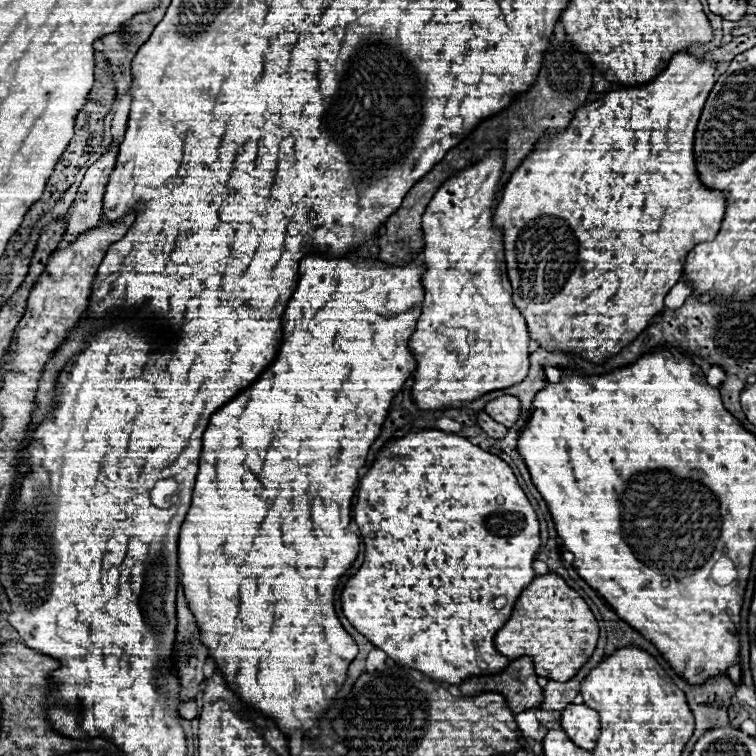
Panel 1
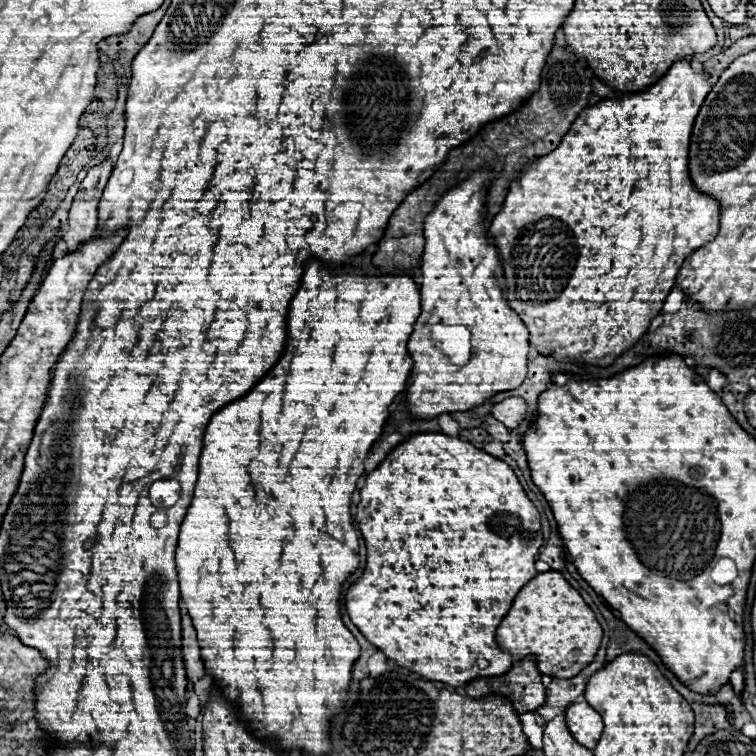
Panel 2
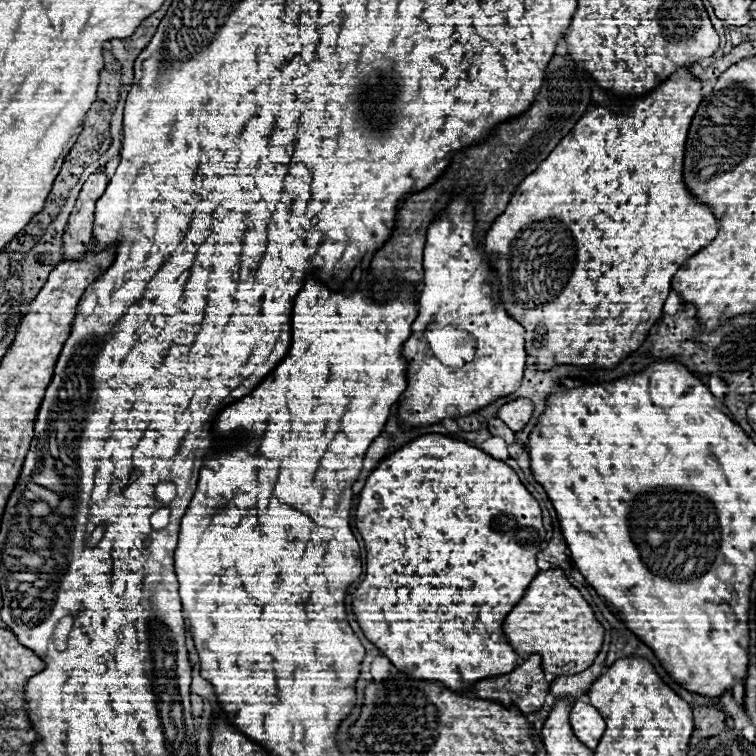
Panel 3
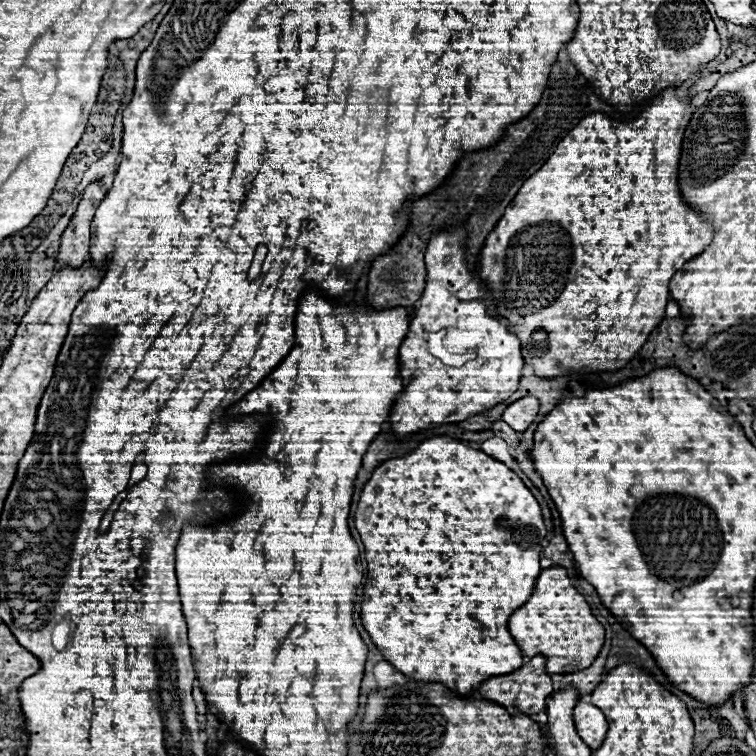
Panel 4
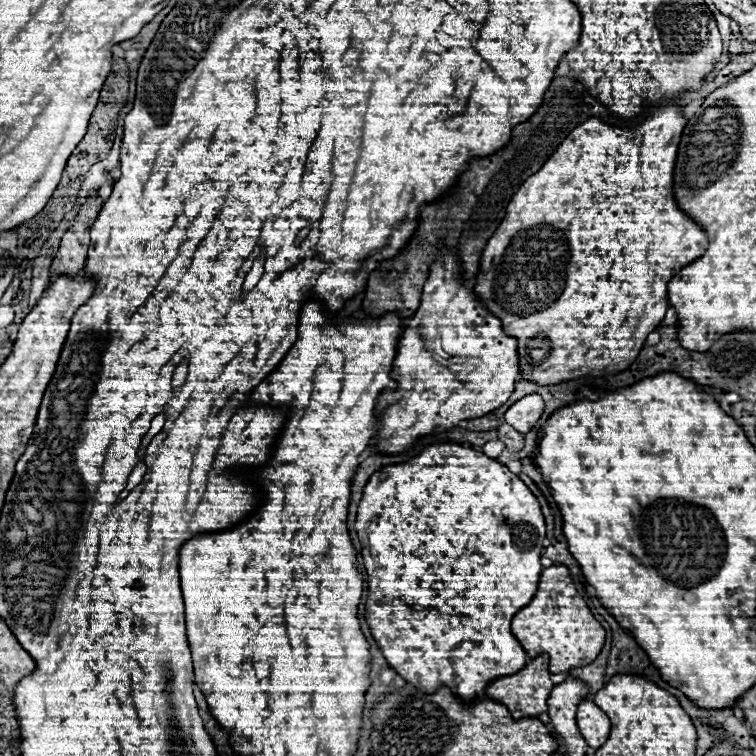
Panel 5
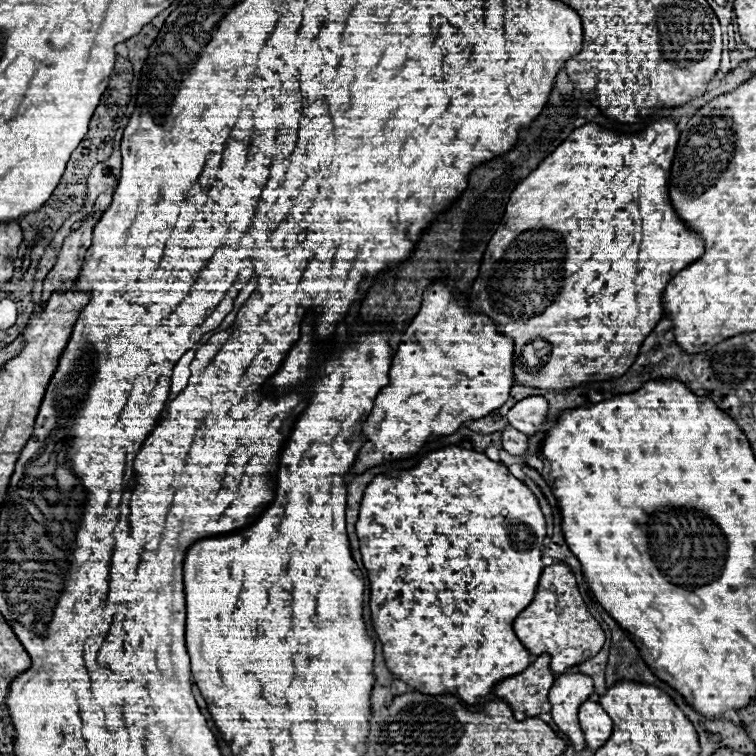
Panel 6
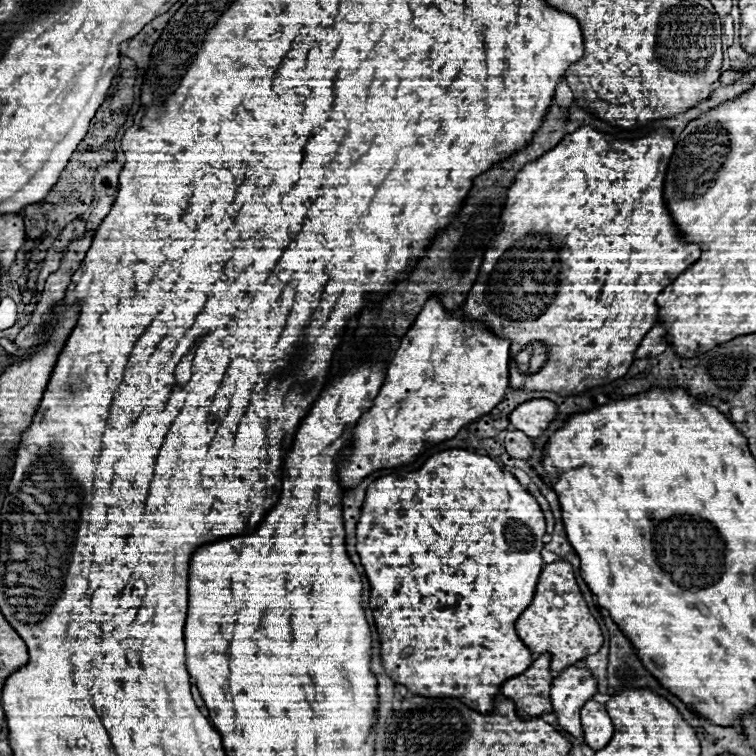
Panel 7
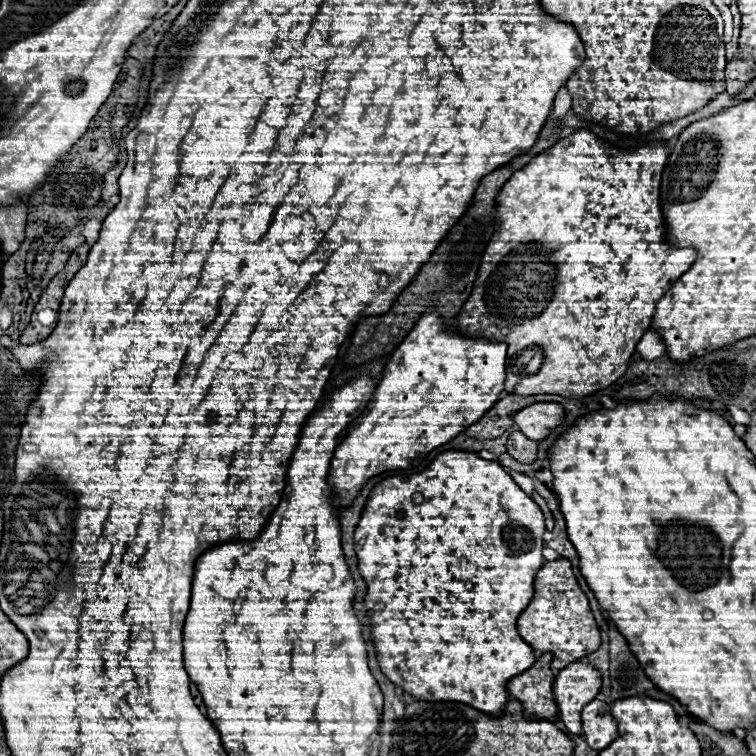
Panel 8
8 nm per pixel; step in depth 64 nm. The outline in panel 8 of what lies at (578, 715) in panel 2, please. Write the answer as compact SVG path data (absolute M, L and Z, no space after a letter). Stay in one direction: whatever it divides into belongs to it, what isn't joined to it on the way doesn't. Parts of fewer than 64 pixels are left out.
M592 700L582 710L582 734L590 748L602 750L618 736L616 720L610 714L610 706L600 700Z

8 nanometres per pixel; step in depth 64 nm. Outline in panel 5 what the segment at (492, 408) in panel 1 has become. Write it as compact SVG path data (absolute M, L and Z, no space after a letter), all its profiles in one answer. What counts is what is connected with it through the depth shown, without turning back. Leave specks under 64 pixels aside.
M530 394L530 396L518 400L516 404L512 404L512 408L508 408L508 412L504 414L504 420L516 432L526 434L540 420L542 410L544 410L544 400L538 394Z

